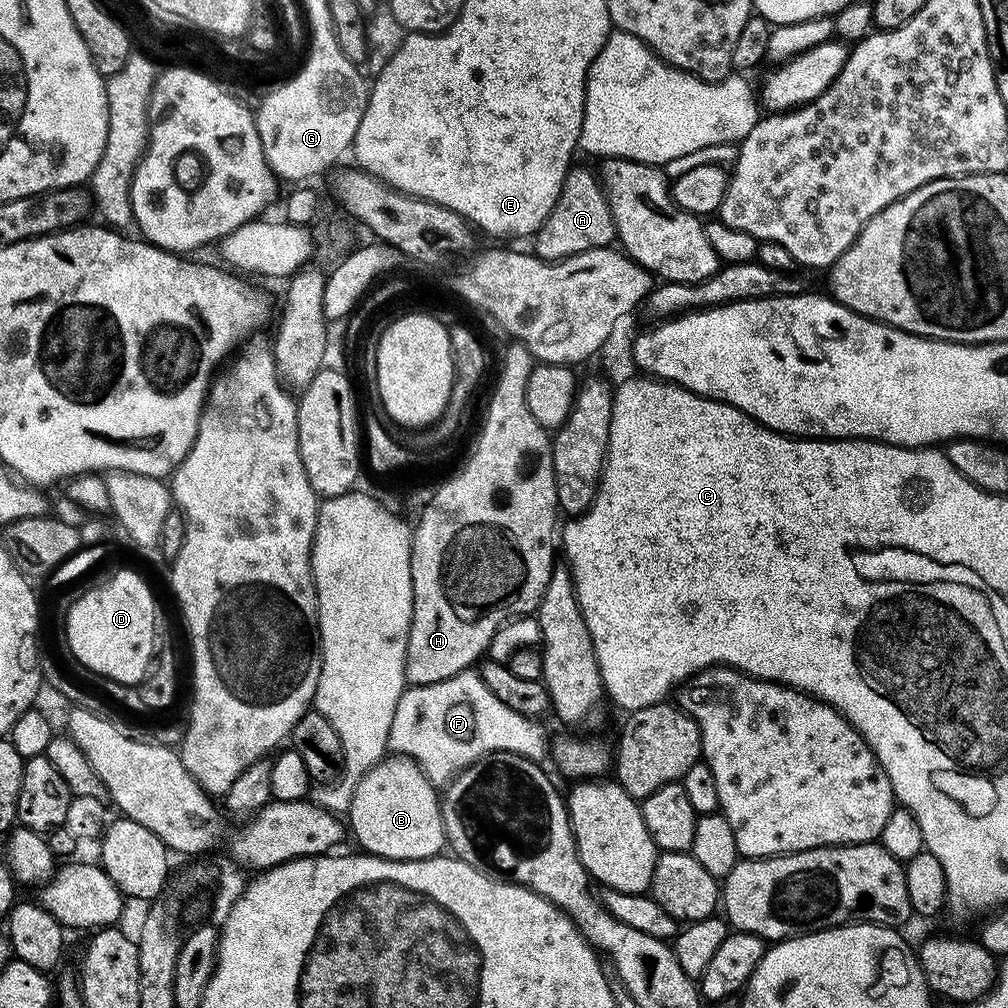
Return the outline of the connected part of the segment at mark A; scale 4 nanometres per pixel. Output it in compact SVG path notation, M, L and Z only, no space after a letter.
M569 168L558 202L540 225L540 231L535 233L535 254L544 261L560 261L594 247L609 246L616 239L616 220L599 175L588 168Z

